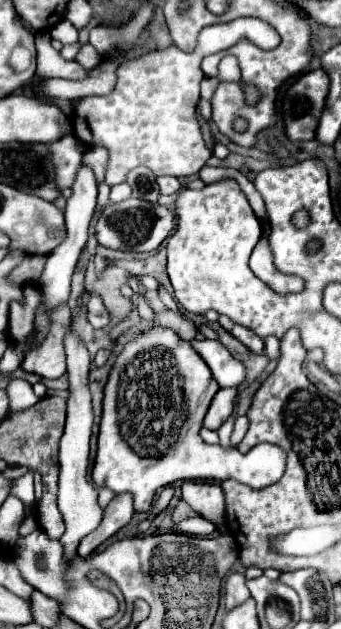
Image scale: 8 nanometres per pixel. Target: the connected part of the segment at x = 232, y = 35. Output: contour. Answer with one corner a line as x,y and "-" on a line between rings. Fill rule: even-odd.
236,18
228,24
214,24
202,30
198,48
192,54
184,54
176,46
170,46
122,62
116,70
116,86
108,96
84,96
72,100
72,126
76,138
84,144
104,146
108,150
110,160
104,178
108,186
124,182
126,172
136,166
146,166
156,176
168,174
184,178
206,164
212,154
204,144
196,120
196,102
204,78
200,62
206,54
230,48
242,38
262,50
272,50
280,44
278,32
268,22
258,18

